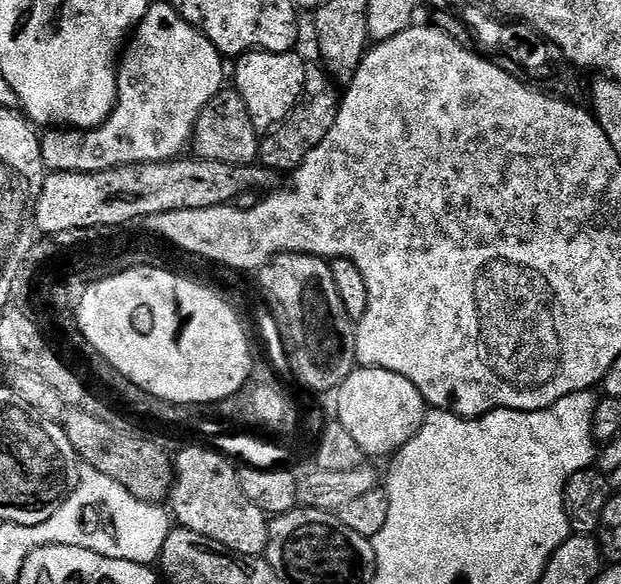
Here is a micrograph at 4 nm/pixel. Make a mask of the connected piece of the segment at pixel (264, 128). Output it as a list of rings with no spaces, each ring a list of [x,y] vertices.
[[[247,51],[245,55],[239,56],[235,63],[234,89],[242,97],[242,101],[246,101],[246,109],[250,109],[250,121],[254,121],[254,129],[258,133],[276,130],[288,120],[290,113],[303,99],[306,69],[309,64],[296,51]]]

